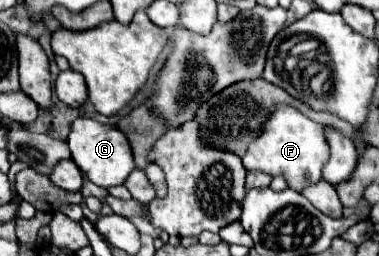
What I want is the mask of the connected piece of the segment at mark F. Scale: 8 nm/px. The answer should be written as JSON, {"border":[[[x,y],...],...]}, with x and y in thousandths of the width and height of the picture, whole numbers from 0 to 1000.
{"border":[[[757,406],[726,414],[715,461],[694,484],[689,531],[652,570],[636,609],[652,664],[689,664],[715,688],[752,688],[763,734],[794,750],[810,719],[847,703],[847,648],[863,633],[868,563],[852,531],[852,492],[799,453],[789,430]]]}

